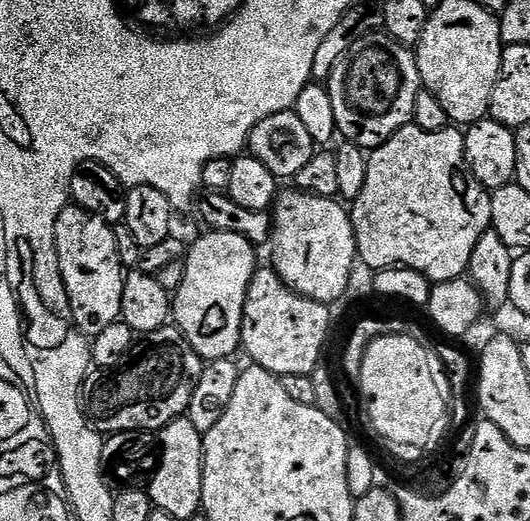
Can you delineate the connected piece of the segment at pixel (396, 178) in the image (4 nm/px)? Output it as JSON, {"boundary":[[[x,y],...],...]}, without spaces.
{"boundary":[[[408,125],[370,152],[365,173],[365,189],[361,189],[361,193],[349,207],[352,227],[355,230],[358,258],[364,268],[370,268],[372,272],[376,272],[383,271],[387,267],[408,267],[430,279],[432,284],[458,279],[470,268],[473,249],[477,249],[477,241],[481,241],[481,237],[491,225],[491,197],[489,191],[471,175],[464,159],[463,143],[464,132],[455,125],[449,125],[444,131],[437,133],[429,133],[420,127]]]}

